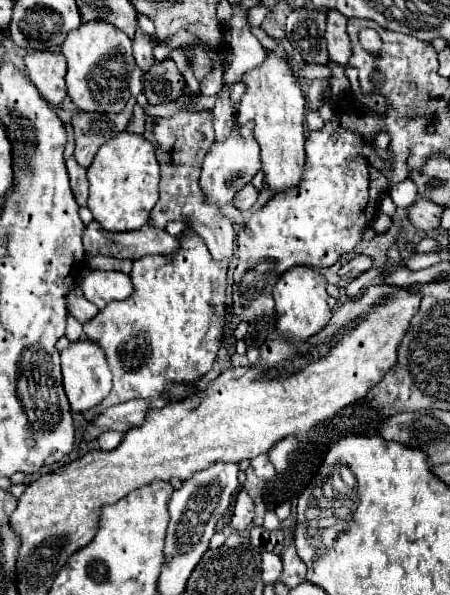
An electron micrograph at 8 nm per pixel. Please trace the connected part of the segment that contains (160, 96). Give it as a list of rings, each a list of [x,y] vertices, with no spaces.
[[[166,58],[162,62],[154,62],[144,72],[142,82],[144,82],[142,92],[150,104],[174,102],[184,86],[184,78],[170,58]]]

